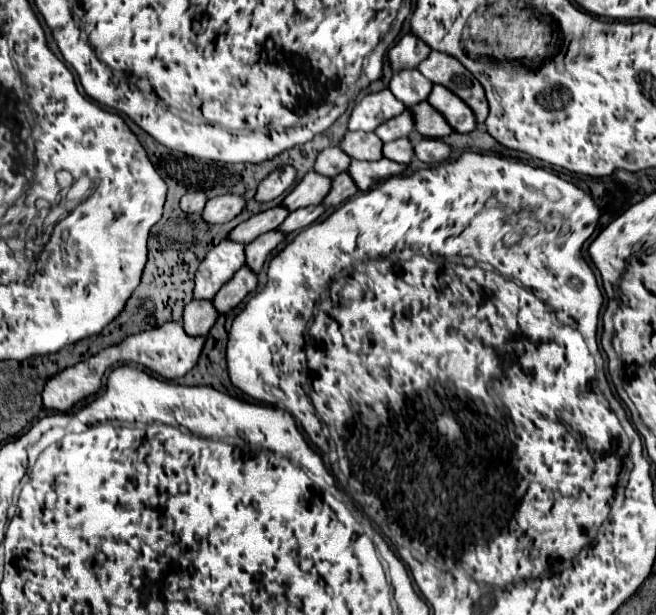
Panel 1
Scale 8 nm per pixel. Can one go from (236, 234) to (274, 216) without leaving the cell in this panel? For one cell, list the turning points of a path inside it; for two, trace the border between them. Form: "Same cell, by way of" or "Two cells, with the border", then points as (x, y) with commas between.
Same cell, by way of (255, 226)

